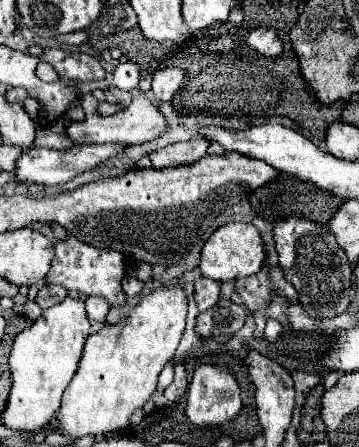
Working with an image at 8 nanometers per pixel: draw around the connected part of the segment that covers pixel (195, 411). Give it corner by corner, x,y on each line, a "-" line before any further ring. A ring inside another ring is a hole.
201,365
193,373
185,413
193,425
223,425
225,421
233,419
239,413
239,407
241,407
239,399
241,399
239,385
227,369
213,367
213,365

